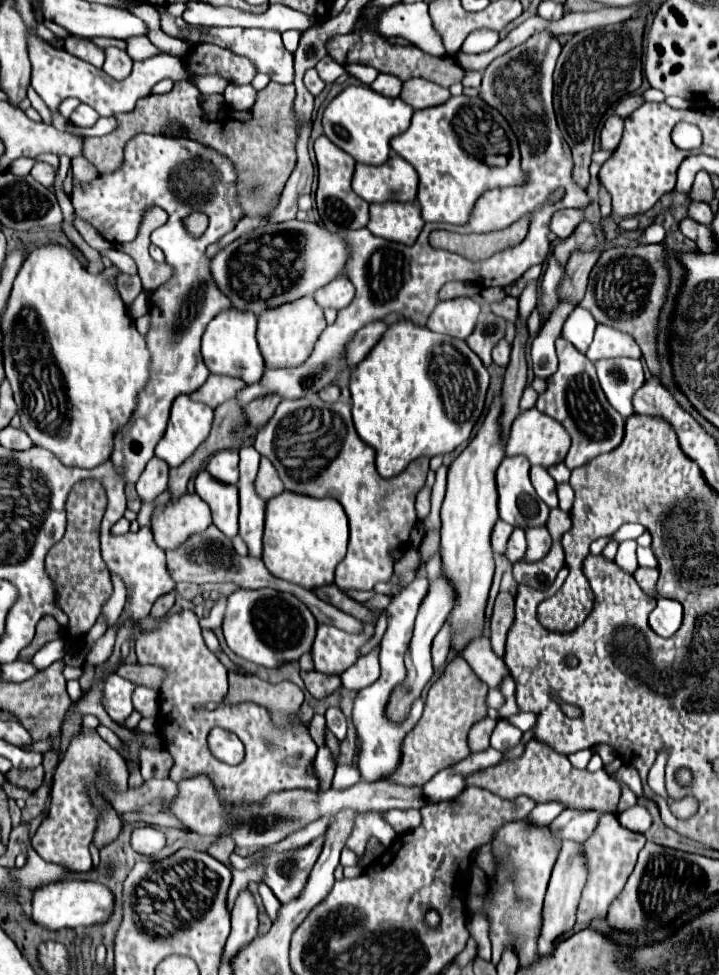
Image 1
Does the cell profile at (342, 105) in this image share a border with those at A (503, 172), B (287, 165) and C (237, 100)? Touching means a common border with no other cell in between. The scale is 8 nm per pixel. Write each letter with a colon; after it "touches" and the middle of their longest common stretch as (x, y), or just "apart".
A: touches (402, 132)
B: apart
C: apart

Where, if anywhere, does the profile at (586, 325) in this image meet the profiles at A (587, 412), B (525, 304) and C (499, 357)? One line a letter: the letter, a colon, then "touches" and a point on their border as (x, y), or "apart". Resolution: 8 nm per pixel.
A: touches (572, 344)
B: apart
C: apart

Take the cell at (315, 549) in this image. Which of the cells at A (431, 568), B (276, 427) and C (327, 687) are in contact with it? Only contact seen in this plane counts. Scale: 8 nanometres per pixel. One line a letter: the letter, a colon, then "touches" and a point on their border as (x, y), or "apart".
A: apart
B: touches (344, 513)
C: apart

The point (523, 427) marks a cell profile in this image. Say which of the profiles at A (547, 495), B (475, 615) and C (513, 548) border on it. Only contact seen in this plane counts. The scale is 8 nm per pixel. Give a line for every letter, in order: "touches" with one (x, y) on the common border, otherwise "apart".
A: touches (540, 465)
B: touches (505, 448)
C: apart

